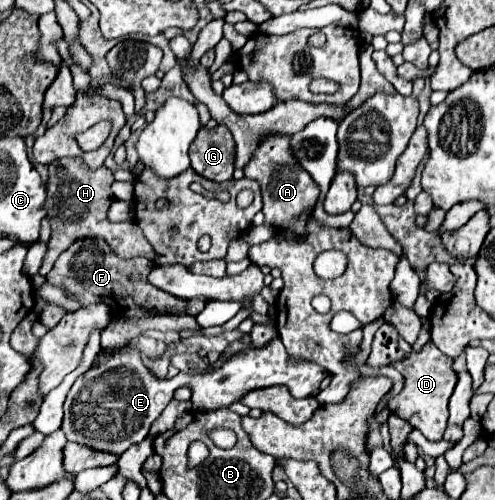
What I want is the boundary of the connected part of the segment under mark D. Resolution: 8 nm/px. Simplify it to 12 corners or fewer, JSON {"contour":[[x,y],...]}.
{"contour":[[430,341],[392,365],[406,385],[390,411],[440,441],[454,359]]}

